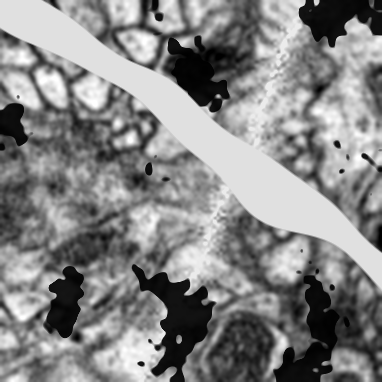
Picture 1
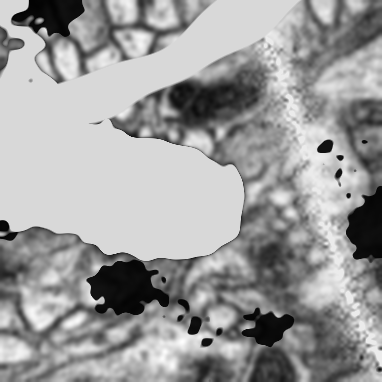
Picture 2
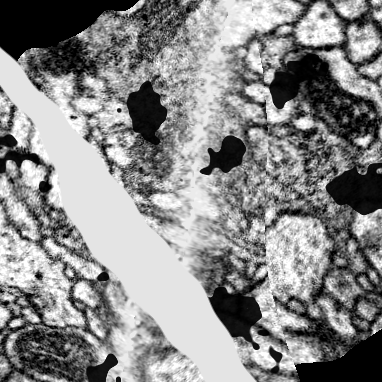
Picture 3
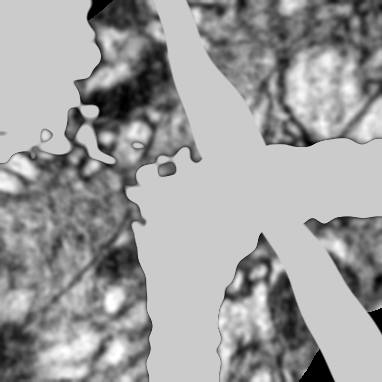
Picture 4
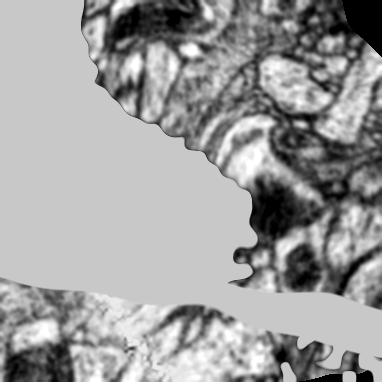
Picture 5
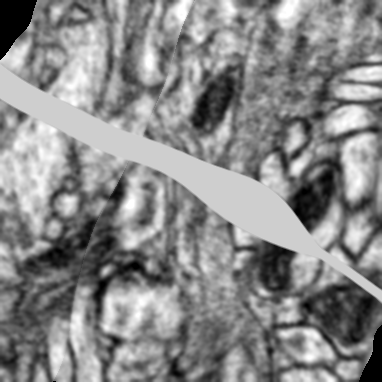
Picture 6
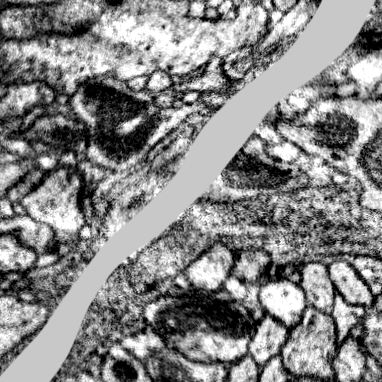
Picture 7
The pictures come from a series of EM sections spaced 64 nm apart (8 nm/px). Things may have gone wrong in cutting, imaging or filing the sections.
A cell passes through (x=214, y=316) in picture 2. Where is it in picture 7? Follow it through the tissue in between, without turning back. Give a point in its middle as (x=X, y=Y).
(x=158, y=82)

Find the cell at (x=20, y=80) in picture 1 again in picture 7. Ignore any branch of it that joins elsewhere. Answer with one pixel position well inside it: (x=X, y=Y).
(x=355, y=290)

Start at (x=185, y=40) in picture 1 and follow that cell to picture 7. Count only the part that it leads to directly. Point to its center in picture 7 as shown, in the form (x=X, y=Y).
(x=194, y=328)

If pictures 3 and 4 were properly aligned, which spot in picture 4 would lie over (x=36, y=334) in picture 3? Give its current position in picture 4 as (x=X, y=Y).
(x=282, y=339)

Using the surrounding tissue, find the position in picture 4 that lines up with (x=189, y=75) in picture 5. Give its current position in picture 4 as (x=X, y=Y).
(x=161, y=139)

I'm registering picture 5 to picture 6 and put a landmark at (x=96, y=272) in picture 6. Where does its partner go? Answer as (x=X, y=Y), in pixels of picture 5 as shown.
(x=310, y=129)

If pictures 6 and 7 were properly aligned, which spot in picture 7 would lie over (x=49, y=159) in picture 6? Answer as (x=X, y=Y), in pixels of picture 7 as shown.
(x=190, y=58)

